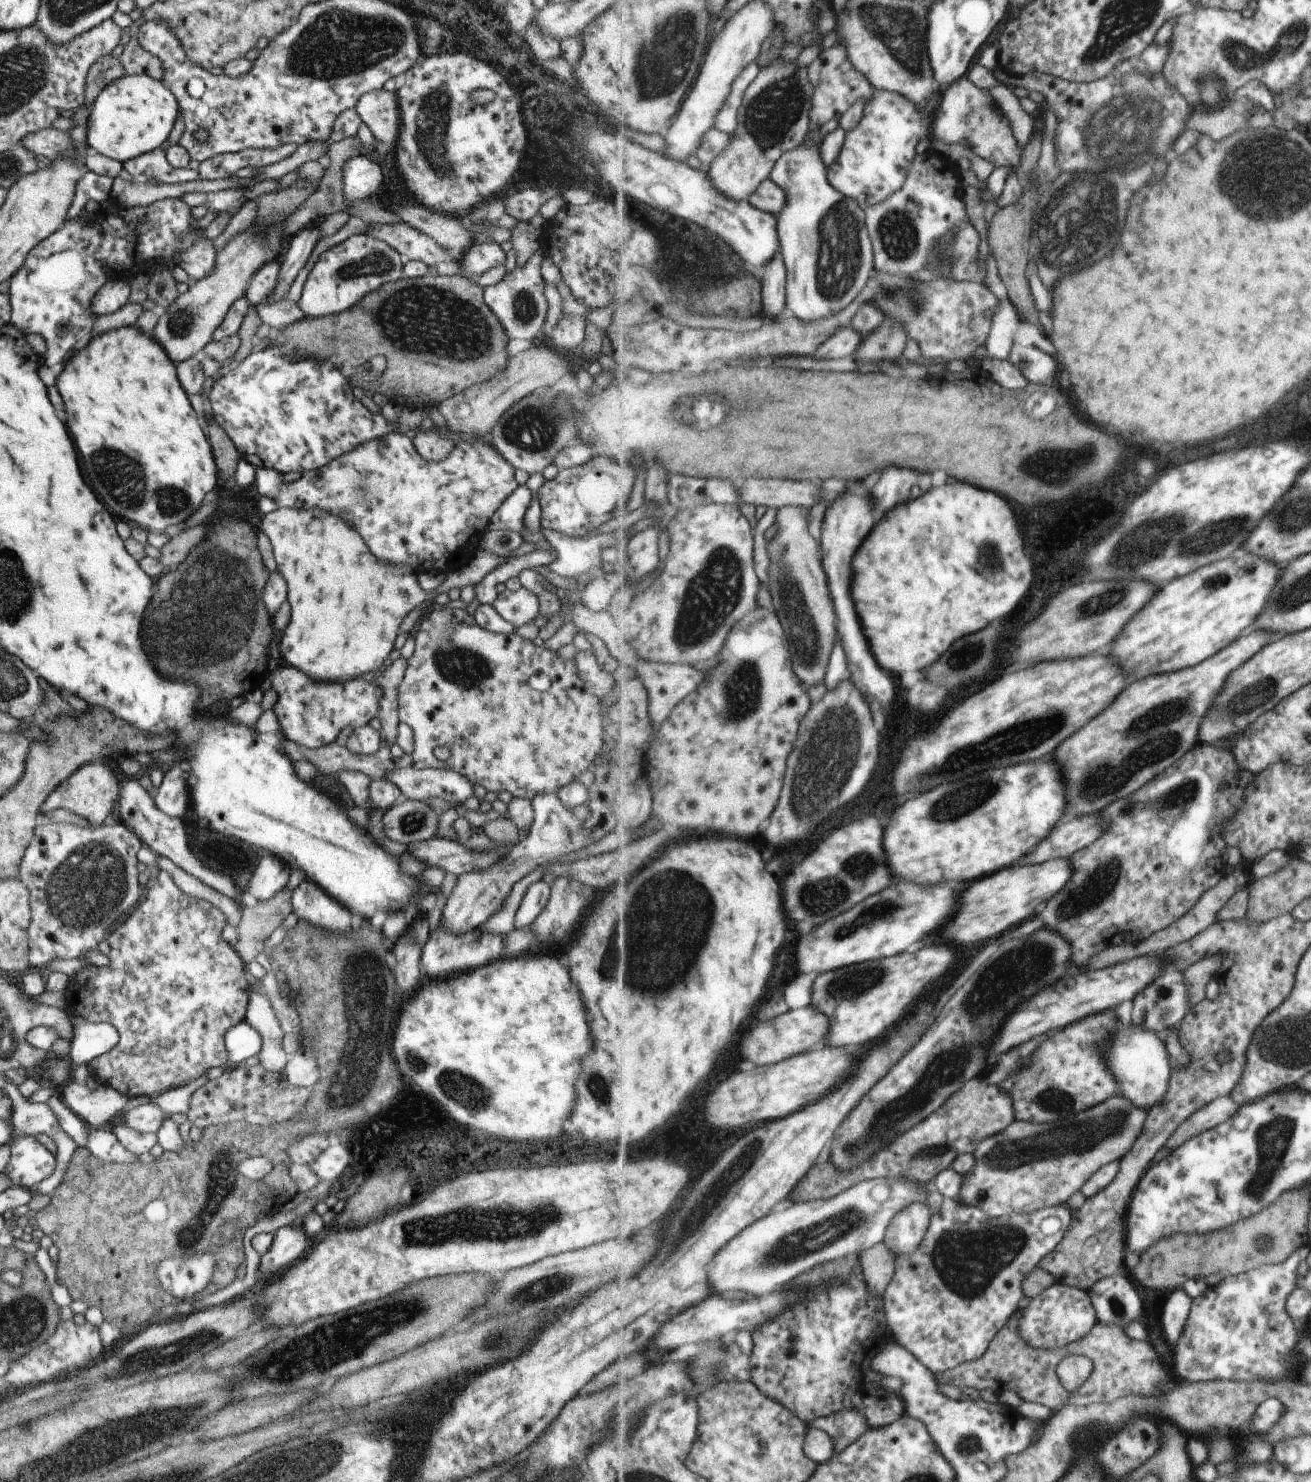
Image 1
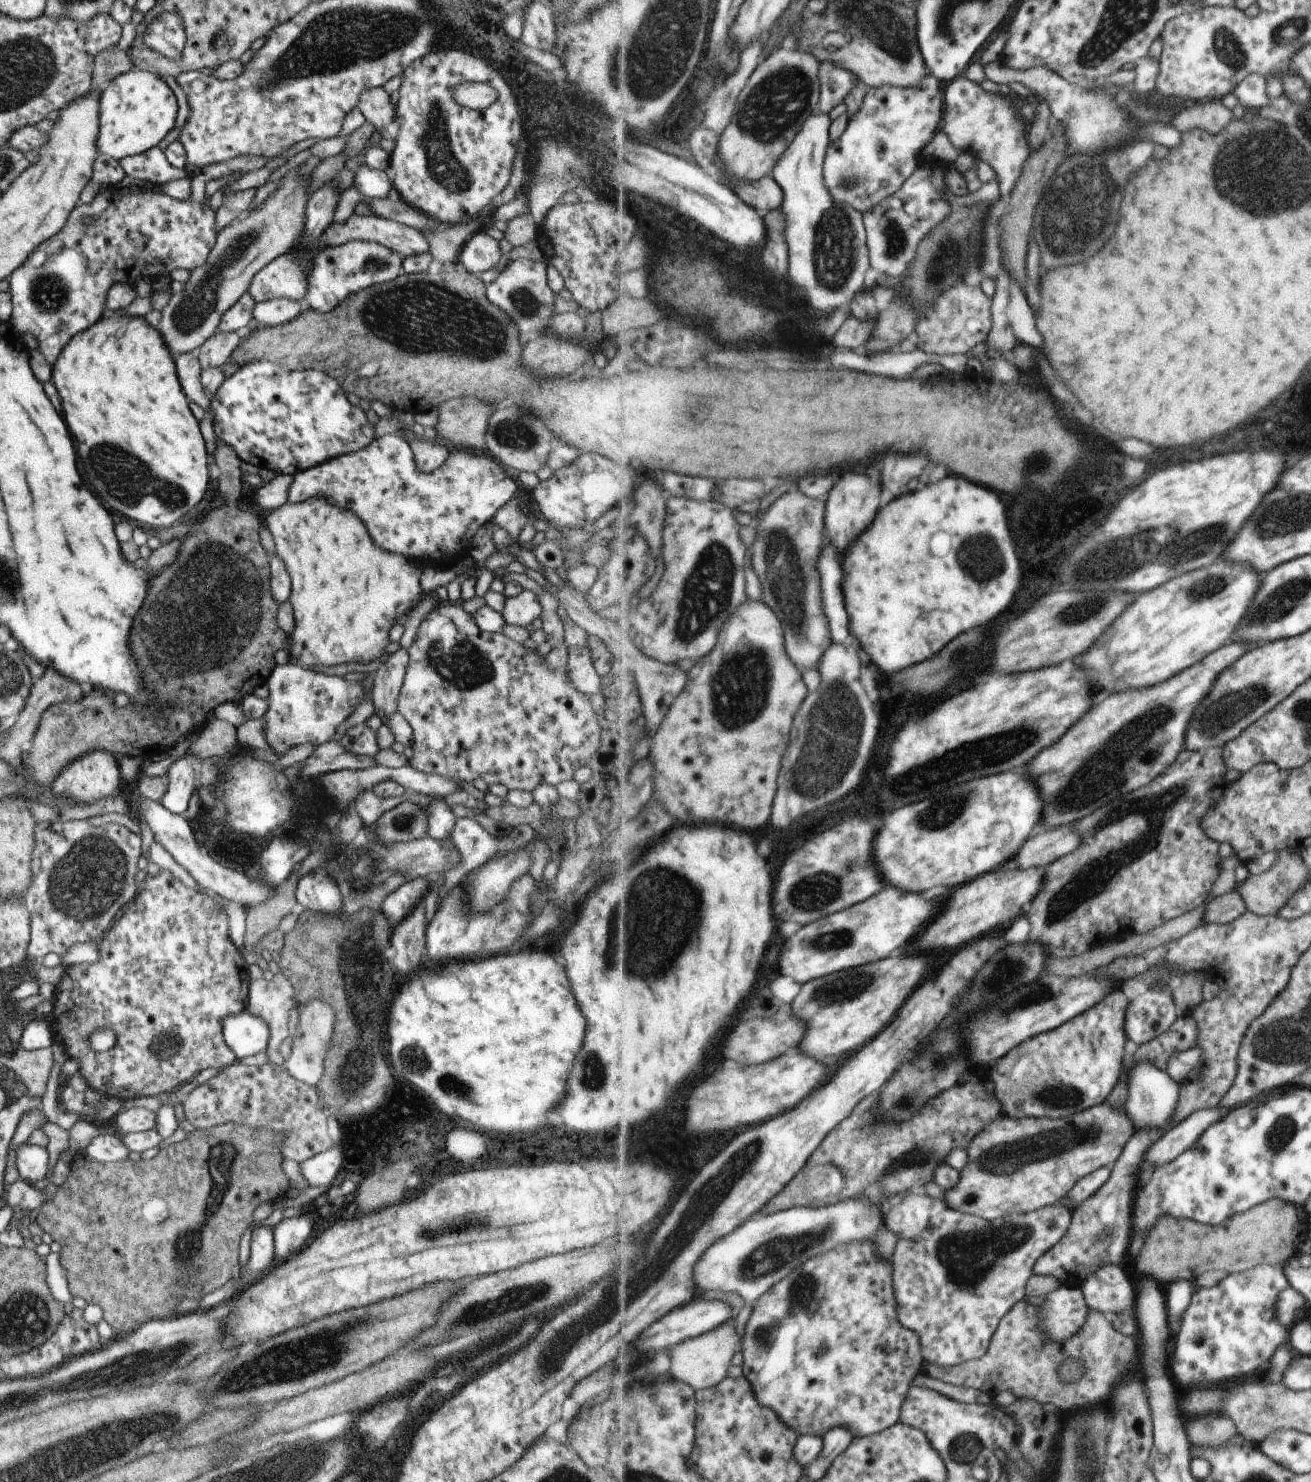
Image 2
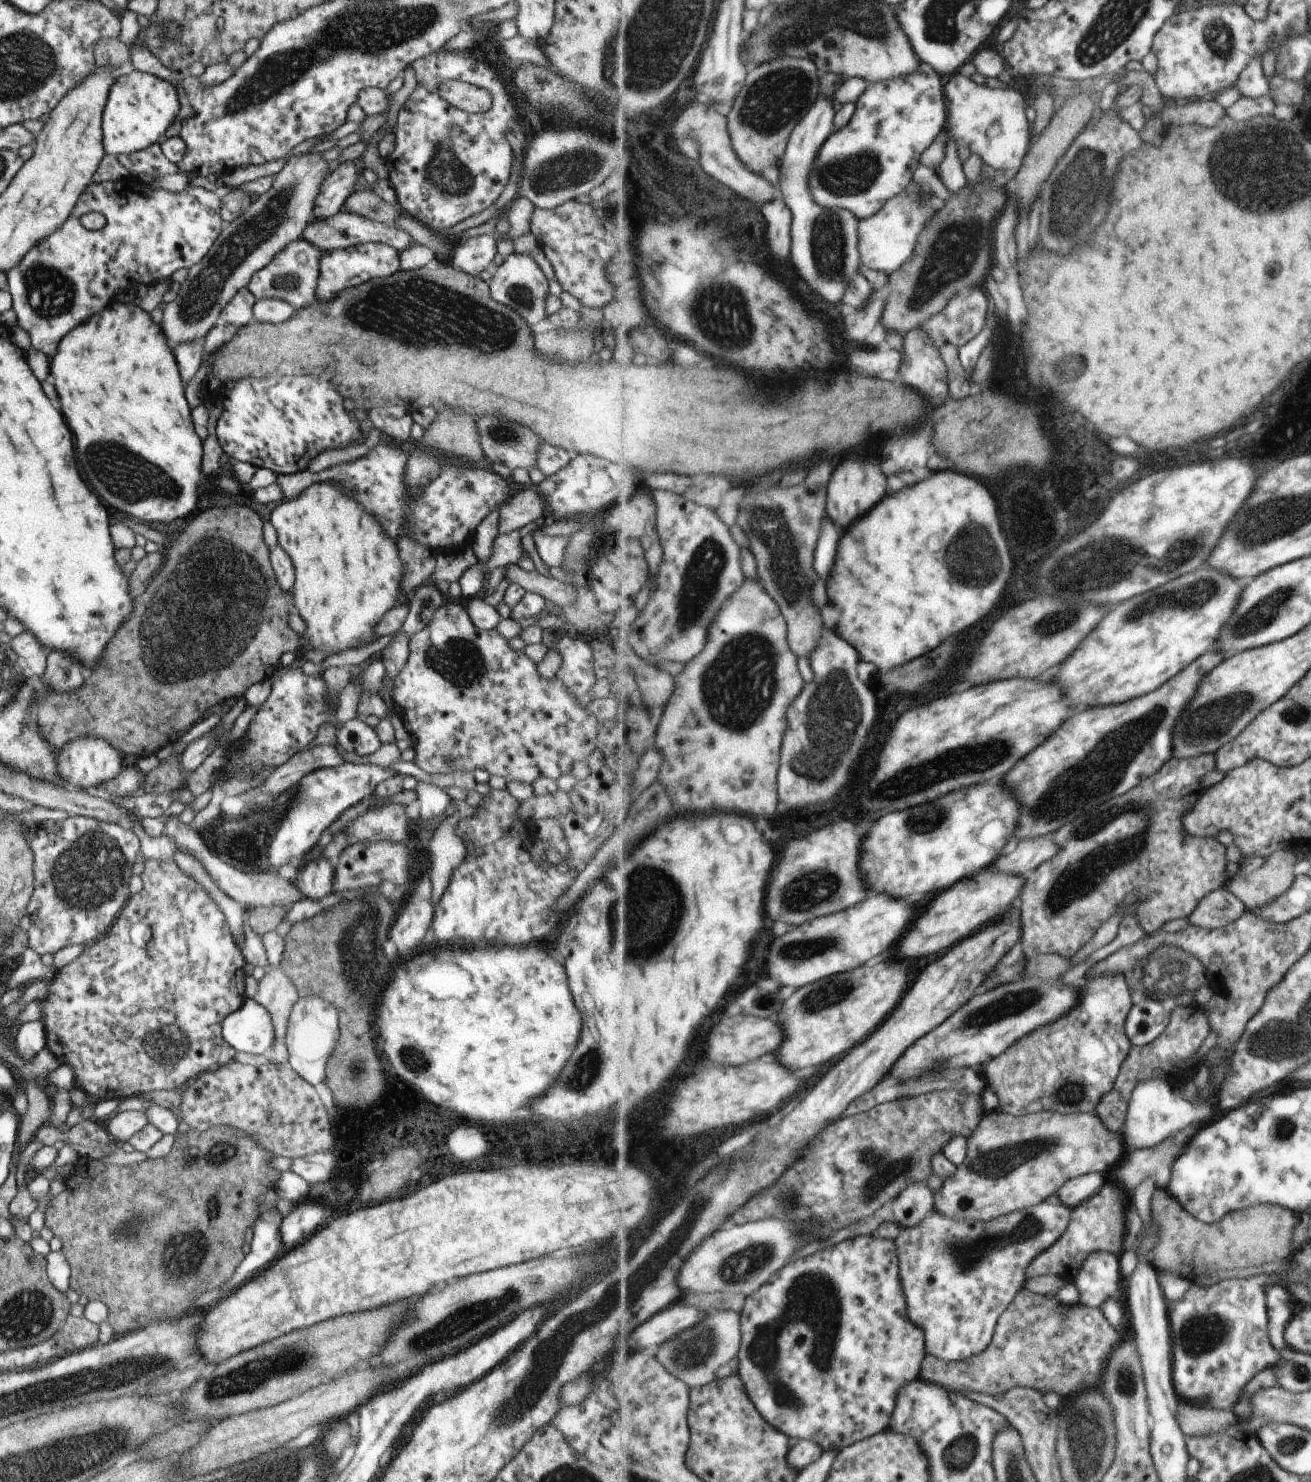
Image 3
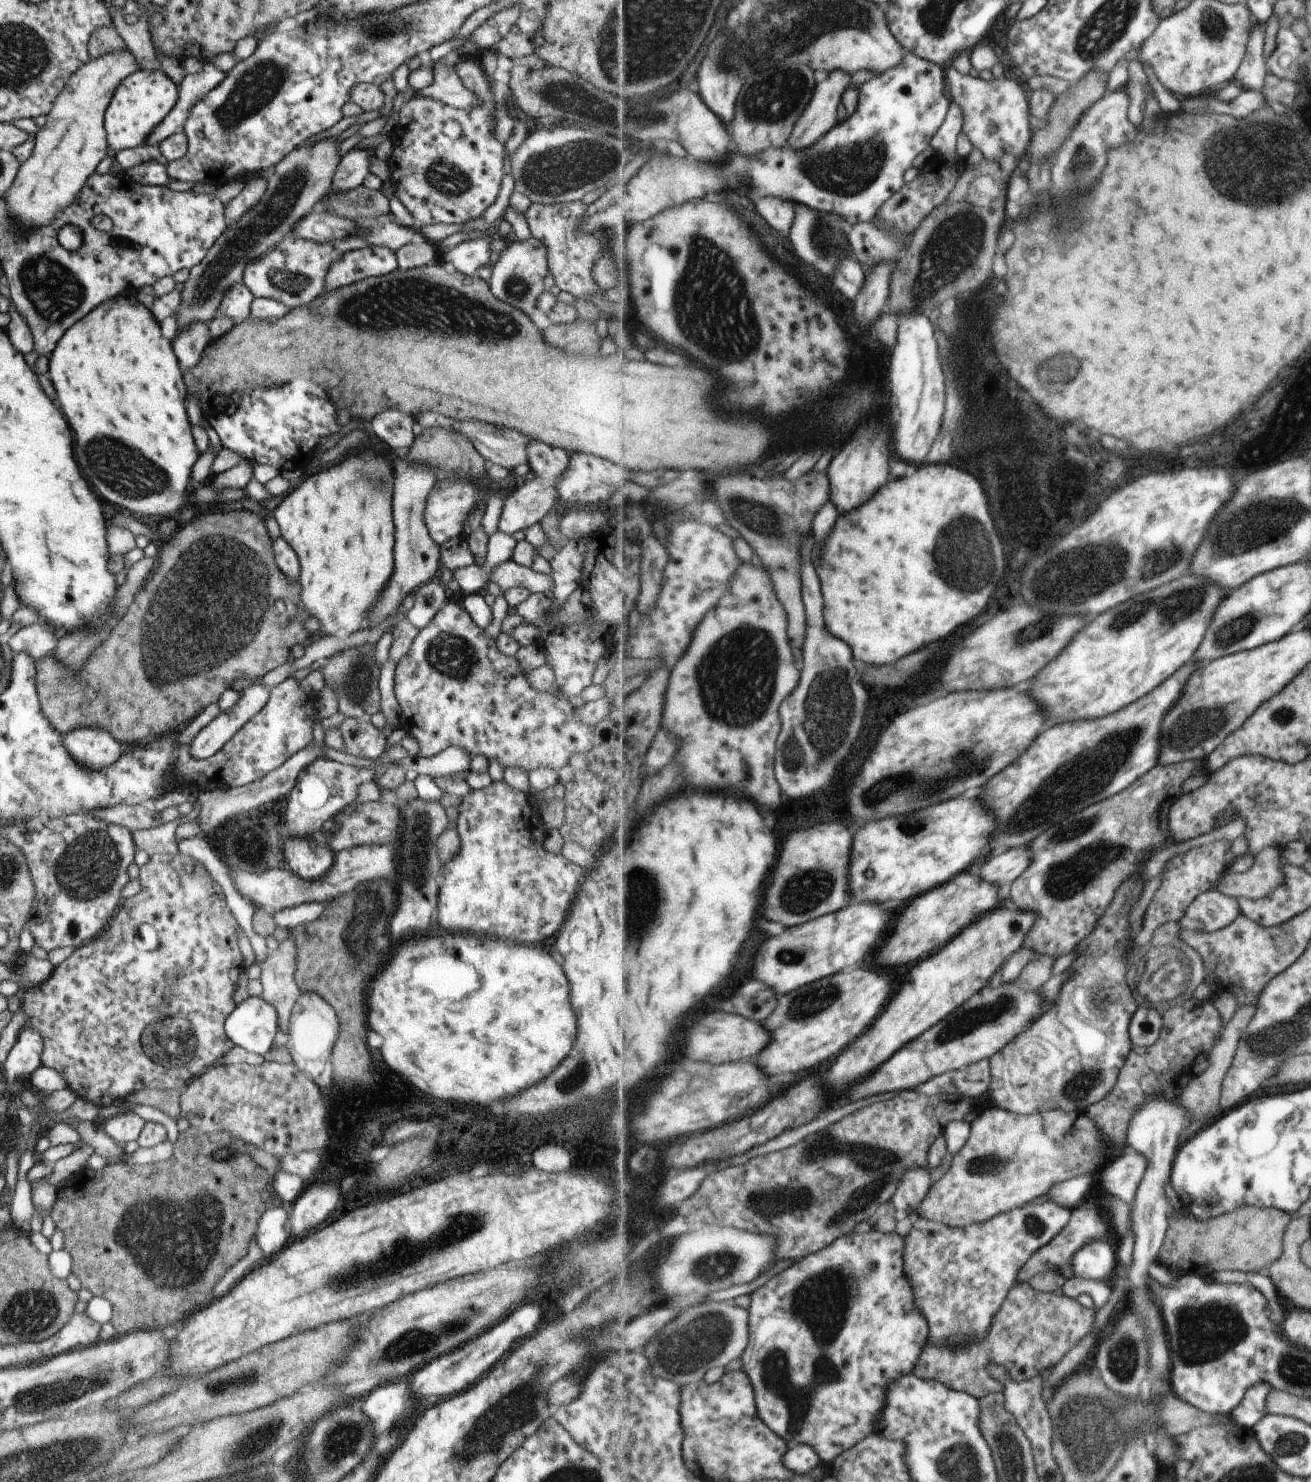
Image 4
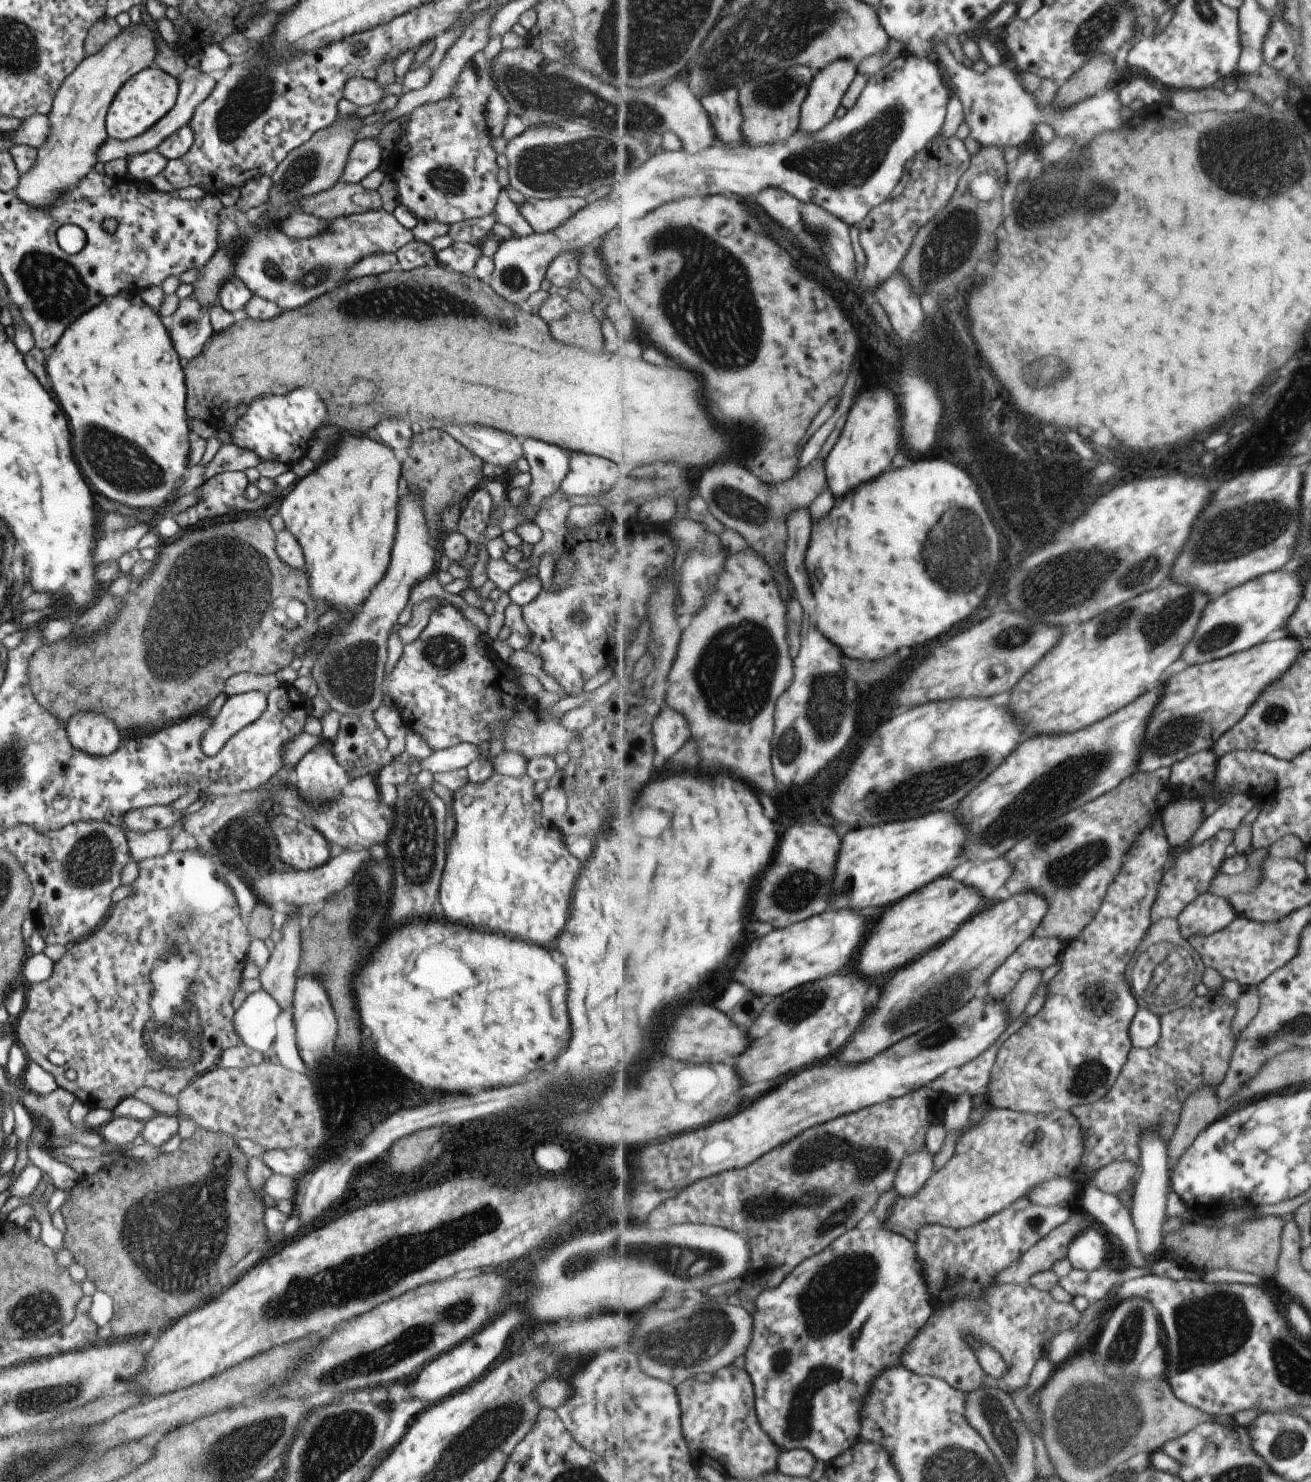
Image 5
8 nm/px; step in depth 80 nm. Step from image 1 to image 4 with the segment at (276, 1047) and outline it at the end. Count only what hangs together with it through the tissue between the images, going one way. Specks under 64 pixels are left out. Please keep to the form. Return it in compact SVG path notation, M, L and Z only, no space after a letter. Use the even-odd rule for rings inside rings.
M289 932L287 938L285 938L283 942L278 943L259 965L260 977L258 980L261 984L261 993L259 997L273 1006L276 1012L278 1028L280 1030L285 1030L288 1026L293 1003L300 994L300 990L294 980L294 973L296 972L296 944L292 936L289 935Z

